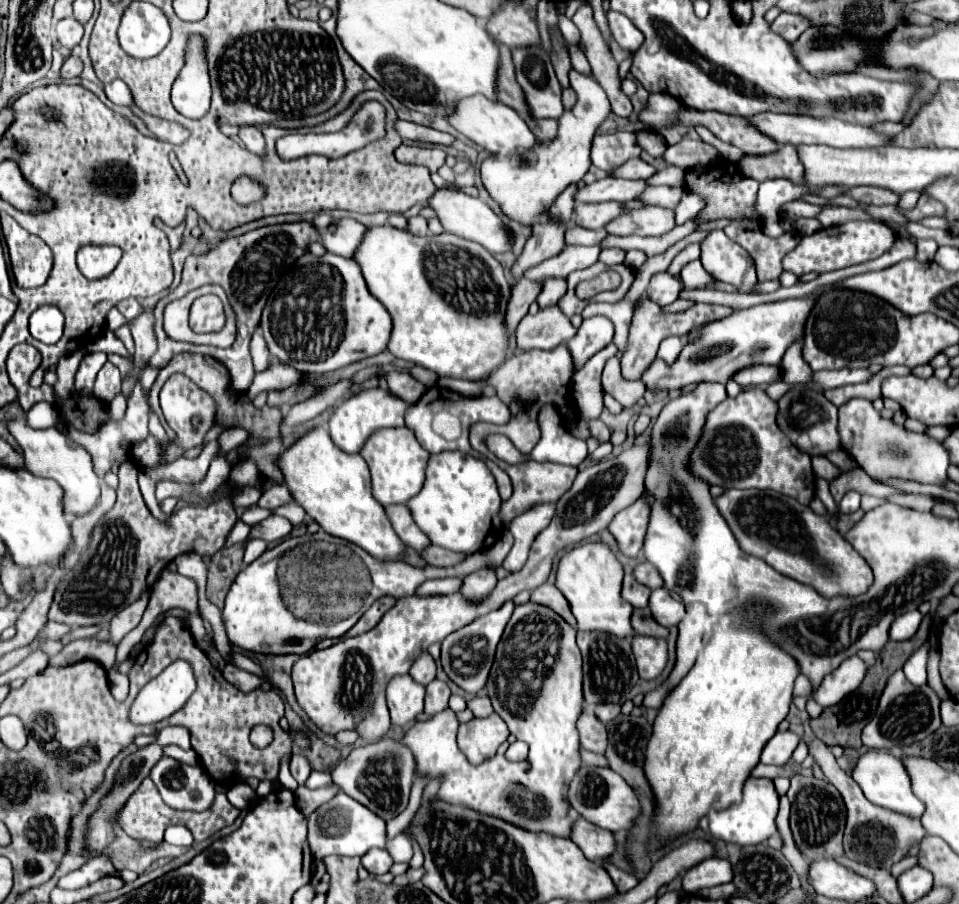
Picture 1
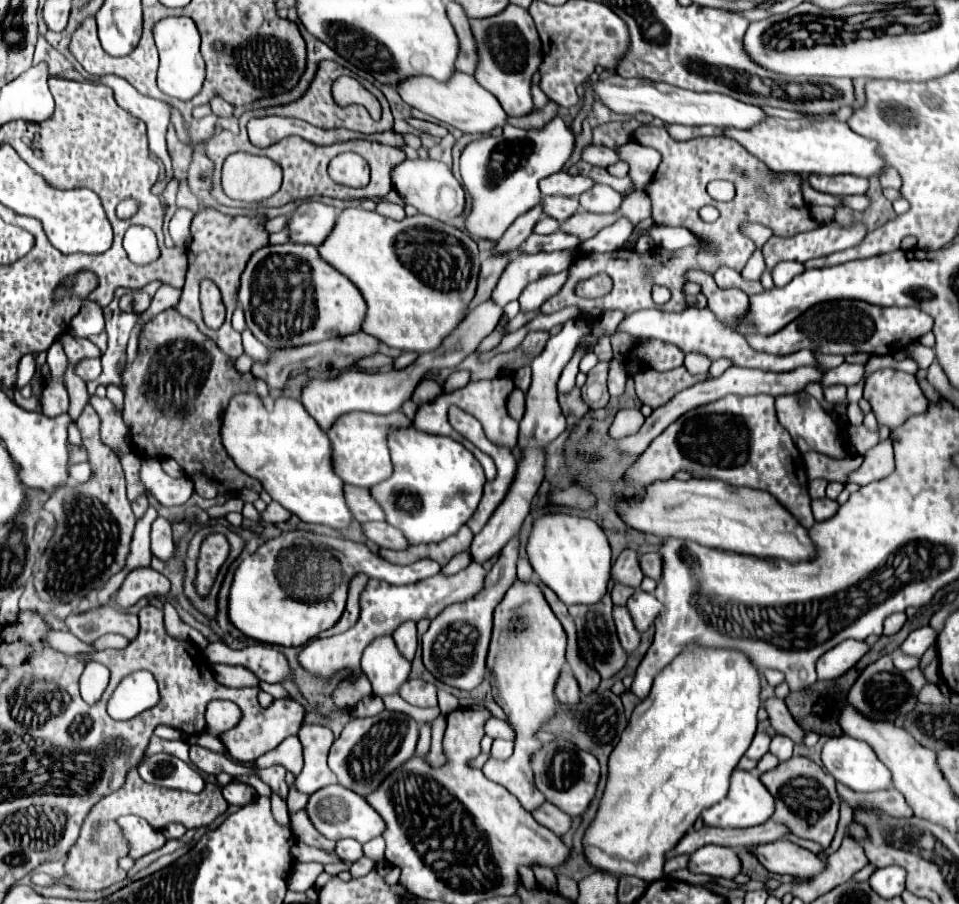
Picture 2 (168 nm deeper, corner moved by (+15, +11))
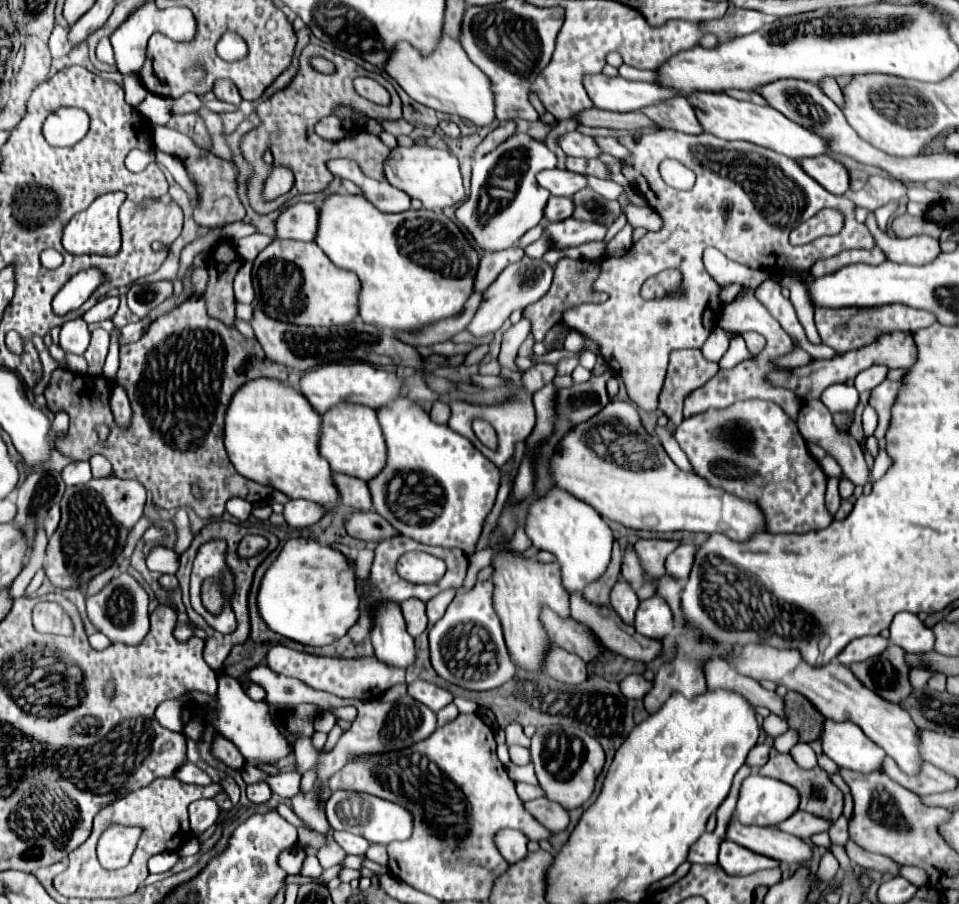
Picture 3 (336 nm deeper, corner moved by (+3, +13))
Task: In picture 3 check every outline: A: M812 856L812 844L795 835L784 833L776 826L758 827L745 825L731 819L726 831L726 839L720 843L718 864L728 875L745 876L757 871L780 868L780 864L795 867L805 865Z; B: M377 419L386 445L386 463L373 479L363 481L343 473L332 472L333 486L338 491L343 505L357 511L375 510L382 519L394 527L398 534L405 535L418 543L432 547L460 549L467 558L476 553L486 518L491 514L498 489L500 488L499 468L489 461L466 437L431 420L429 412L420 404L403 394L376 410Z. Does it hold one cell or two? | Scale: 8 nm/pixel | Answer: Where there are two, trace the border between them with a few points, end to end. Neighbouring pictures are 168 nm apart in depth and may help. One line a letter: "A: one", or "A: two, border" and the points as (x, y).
A: two, border (726, 838), (758, 854), (774, 858), (780, 863)
B: two, border (366, 481), (369, 495), (372, 509)

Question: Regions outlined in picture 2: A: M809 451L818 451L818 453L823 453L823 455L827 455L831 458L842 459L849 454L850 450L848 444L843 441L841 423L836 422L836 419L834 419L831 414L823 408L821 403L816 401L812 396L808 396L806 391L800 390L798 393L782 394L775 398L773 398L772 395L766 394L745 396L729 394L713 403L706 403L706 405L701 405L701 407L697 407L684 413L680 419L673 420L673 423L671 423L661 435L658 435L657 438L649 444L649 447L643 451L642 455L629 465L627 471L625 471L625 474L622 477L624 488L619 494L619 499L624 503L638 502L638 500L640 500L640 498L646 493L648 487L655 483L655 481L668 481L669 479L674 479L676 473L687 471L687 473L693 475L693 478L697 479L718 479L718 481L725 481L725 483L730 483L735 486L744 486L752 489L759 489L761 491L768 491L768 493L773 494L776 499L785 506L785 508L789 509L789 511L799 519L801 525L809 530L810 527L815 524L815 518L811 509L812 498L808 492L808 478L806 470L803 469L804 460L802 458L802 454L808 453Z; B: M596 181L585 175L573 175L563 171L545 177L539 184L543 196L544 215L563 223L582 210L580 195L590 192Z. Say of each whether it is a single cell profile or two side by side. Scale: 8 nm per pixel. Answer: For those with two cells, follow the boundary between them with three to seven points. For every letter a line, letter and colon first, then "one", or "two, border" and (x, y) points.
A: two, border (774, 398), (775, 415), (778, 423), (788, 433), (796, 448), (802, 453)
B: two, border (543, 197), (545, 195), (563, 194), (577, 198)

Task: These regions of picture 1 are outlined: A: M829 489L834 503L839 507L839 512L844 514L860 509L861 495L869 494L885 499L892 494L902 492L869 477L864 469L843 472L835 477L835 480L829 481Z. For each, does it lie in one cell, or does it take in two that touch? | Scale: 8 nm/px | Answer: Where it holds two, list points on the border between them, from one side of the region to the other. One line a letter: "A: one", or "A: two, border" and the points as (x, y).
A: two, border (861, 494), (851, 489), (841, 498), (838, 505)

